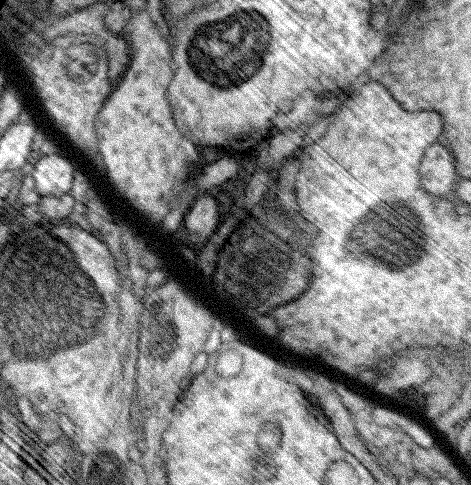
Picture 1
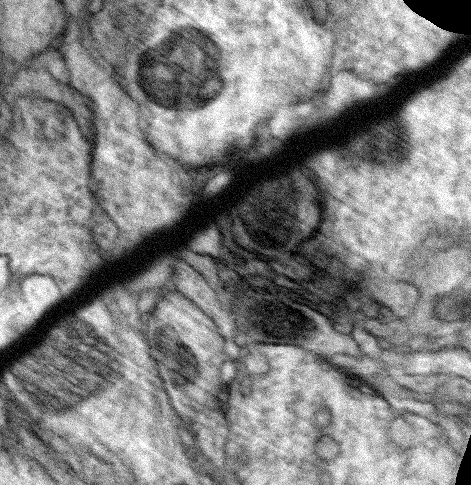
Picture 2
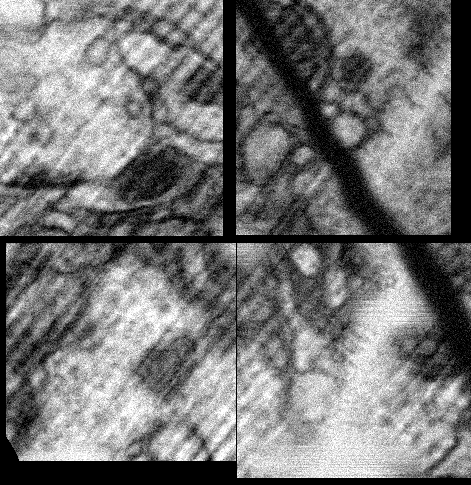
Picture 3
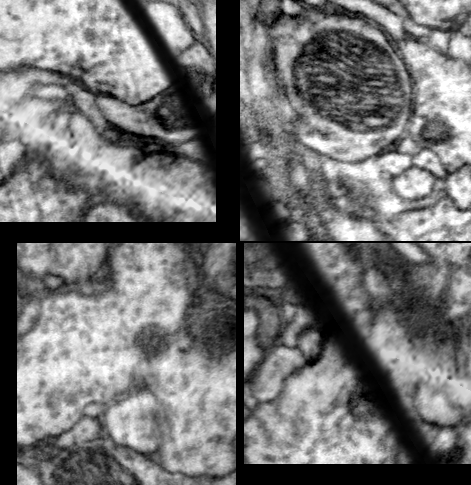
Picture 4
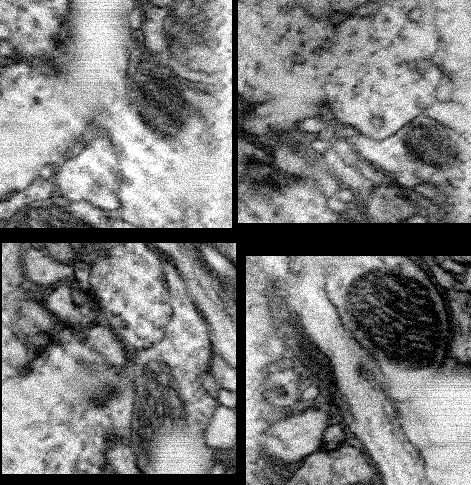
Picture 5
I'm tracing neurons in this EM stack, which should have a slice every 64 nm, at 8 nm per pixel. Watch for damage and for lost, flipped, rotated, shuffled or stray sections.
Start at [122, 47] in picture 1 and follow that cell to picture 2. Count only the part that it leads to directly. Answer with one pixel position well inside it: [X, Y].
[41, 81]

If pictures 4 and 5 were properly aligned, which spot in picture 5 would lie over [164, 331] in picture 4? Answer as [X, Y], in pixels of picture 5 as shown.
[114, 91]

